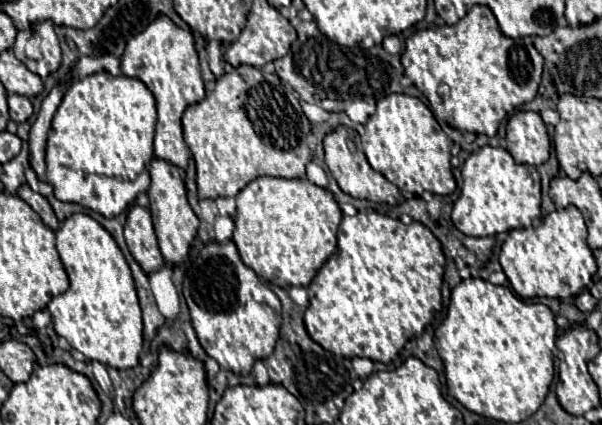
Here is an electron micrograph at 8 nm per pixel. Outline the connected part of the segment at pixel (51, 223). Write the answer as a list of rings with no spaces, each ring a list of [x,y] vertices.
[[[21,185],[21,189],[17,191],[17,195],[33,209],[33,211],[37,211],[39,213],[39,217],[43,219],[43,223],[49,227],[49,229],[53,229],[53,231],[57,231],[57,227],[59,227],[59,221],[57,221],[57,217],[55,217],[55,213],[53,213],[53,209],[51,209],[51,205],[47,203],[47,199],[43,197],[43,195],[39,195],[39,193],[35,193],[35,191],[31,191],[29,189],[29,185]]]

